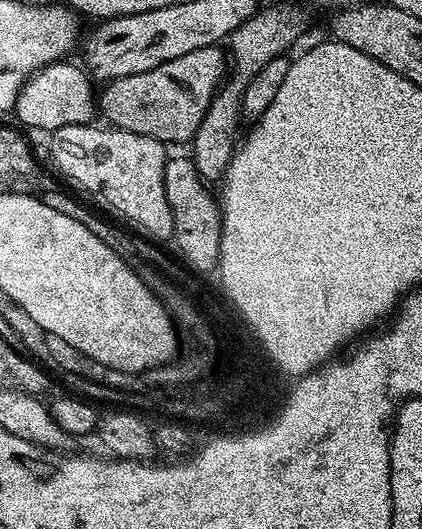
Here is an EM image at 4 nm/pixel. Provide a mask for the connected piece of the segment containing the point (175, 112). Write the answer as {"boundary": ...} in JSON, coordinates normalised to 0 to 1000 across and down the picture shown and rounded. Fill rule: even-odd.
{"boundary":[[[526,89],[455,95],[450,102],[429,102],[429,110],[410,110],[400,117],[382,117],[382,125],[363,125],[363,132],[344,132],[344,140],[306,140],[296,147],[246,157],[244,174],[239,166],[230,181],[230,204],[261,240],[282,242],[291,250],[344,253],[344,261],[379,265],[391,276],[424,272],[431,265],[450,268],[462,263],[467,238],[476,238],[476,223],[486,223],[509,172],[540,136],[543,113]]]}

